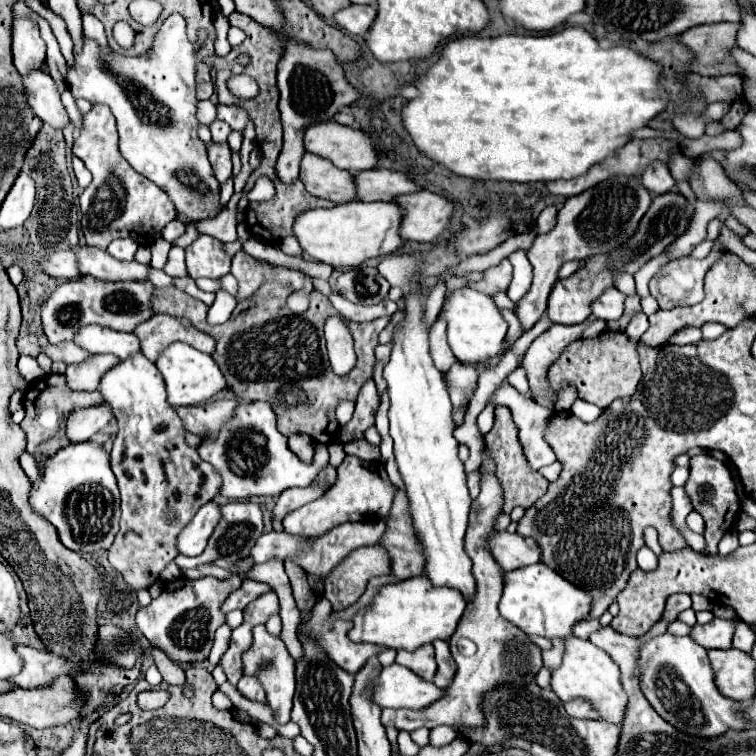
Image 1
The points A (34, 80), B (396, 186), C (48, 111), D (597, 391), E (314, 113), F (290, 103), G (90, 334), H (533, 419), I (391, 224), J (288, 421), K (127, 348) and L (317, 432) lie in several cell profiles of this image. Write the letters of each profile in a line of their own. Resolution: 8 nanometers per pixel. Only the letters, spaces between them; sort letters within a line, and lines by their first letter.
A C
B
D
E F
G K
H
I
J L

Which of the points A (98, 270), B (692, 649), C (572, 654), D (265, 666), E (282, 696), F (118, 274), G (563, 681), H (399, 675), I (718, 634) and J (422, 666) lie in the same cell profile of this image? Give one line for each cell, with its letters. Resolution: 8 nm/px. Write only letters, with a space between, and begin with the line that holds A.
A F
B
C G
D E
H
I
J

